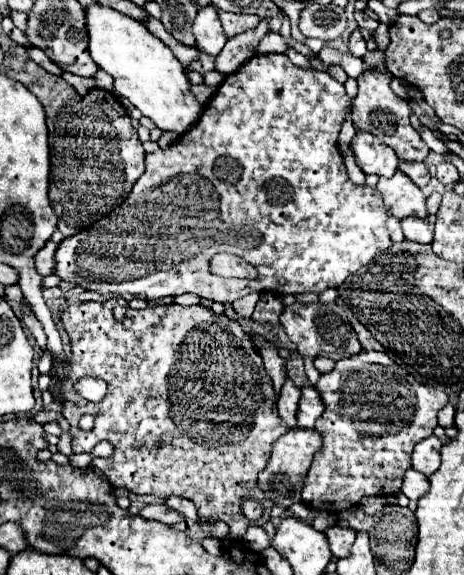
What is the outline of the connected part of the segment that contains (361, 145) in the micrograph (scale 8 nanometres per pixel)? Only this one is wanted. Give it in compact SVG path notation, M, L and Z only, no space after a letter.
M358 132L352 140L352 150L356 156L356 164L362 168L364 174L376 174L384 178L392 178L398 170L398 156L392 148L380 144L372 134Z

